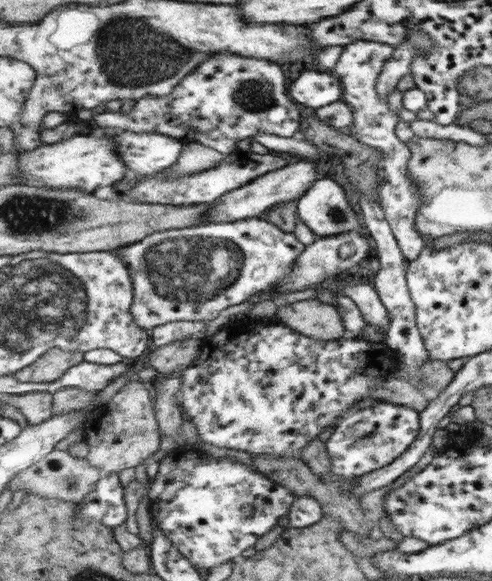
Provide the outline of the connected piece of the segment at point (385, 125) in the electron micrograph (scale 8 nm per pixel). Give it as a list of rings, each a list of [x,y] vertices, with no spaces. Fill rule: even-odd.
[[[372,40],[352,42],[344,47],[341,58],[335,63],[333,73],[342,81],[345,94],[343,100],[352,105],[354,110],[351,134],[361,142],[384,152],[384,158],[376,164],[380,176],[379,200],[405,259],[411,262],[415,261],[426,248],[423,236],[416,229],[417,212],[421,209],[423,200],[419,192],[420,186],[409,168],[411,149],[396,133],[396,126],[401,121],[399,115],[391,111],[386,98],[382,98],[376,89],[379,75],[383,72],[385,64],[393,58],[394,52],[395,46],[382,42]]]

